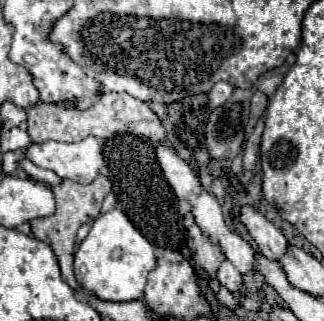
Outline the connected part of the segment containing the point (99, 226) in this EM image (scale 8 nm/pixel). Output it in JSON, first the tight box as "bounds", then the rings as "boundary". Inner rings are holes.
{"bounds":[75,209,157,301],"boundary":[[[111,209],[99,215],[75,251],[75,277],[89,293],[105,301],[141,299],[147,275],[157,267],[155,247],[133,227],[127,215]]]}

